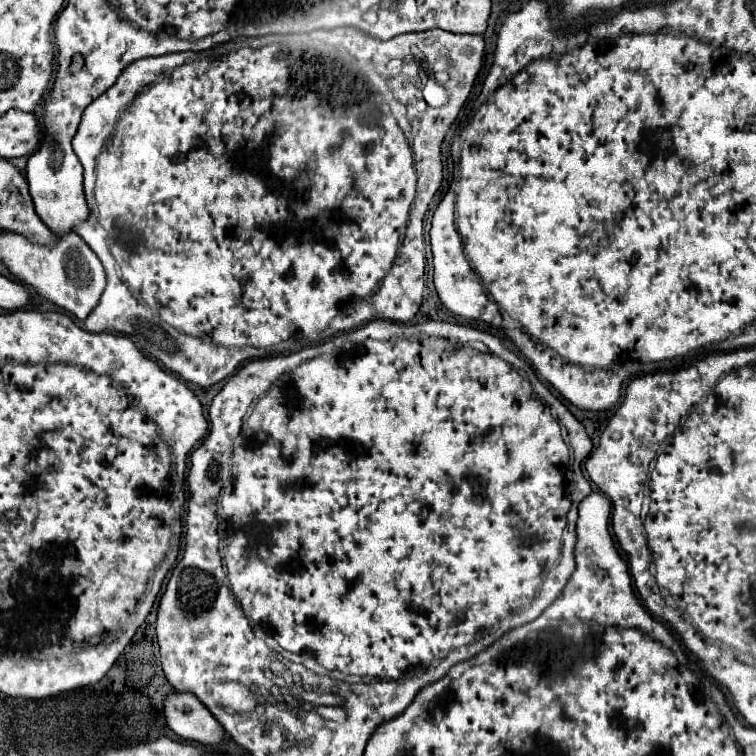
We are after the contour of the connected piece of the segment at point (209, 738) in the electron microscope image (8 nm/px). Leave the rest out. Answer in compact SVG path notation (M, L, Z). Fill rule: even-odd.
M167 693L163 699L163 713L169 729L181 739L217 745L225 737L223 727L193 693Z

